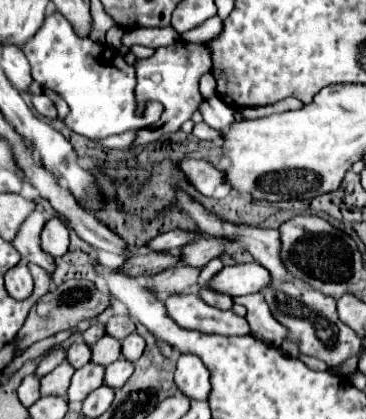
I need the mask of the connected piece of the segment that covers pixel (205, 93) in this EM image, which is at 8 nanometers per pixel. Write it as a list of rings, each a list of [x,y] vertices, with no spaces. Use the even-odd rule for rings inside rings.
[[[207,72],[203,78],[201,78],[201,96],[203,98],[211,98],[211,96],[215,96],[217,92],[215,92],[215,80],[213,80],[213,76]]]

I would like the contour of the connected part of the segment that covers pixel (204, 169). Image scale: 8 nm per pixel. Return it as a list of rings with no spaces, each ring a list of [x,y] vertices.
[[[181,158],[175,162],[175,166],[183,172],[183,176],[189,180],[191,186],[197,188],[203,196],[211,196],[217,184],[223,182],[223,172],[213,168],[205,160],[191,160],[191,158]]]

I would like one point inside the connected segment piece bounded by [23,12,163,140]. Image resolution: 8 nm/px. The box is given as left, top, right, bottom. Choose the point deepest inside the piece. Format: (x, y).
(101, 99)

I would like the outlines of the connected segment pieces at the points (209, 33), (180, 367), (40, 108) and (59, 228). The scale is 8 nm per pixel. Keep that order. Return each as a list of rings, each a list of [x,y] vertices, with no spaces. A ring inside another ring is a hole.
[[[213,16],[213,18],[209,18],[209,20],[205,20],[203,24],[199,24],[199,26],[195,26],[193,30],[187,30],[187,32],[183,32],[181,34],[181,40],[185,40],[185,42],[209,42],[211,38],[215,38],[219,32],[221,32],[221,18],[219,16]]]
[[[181,356],[177,360],[175,384],[179,392],[191,400],[201,400],[201,402],[209,400],[211,394],[209,370],[201,364],[197,356]]]
[[[45,94],[31,96],[31,102],[33,102],[33,108],[35,108],[41,116],[45,116],[45,118],[57,118],[55,106],[53,106],[53,102],[51,102]]]
[[[51,216],[41,230],[41,248],[53,258],[63,256],[69,246],[69,228],[59,216]]]

